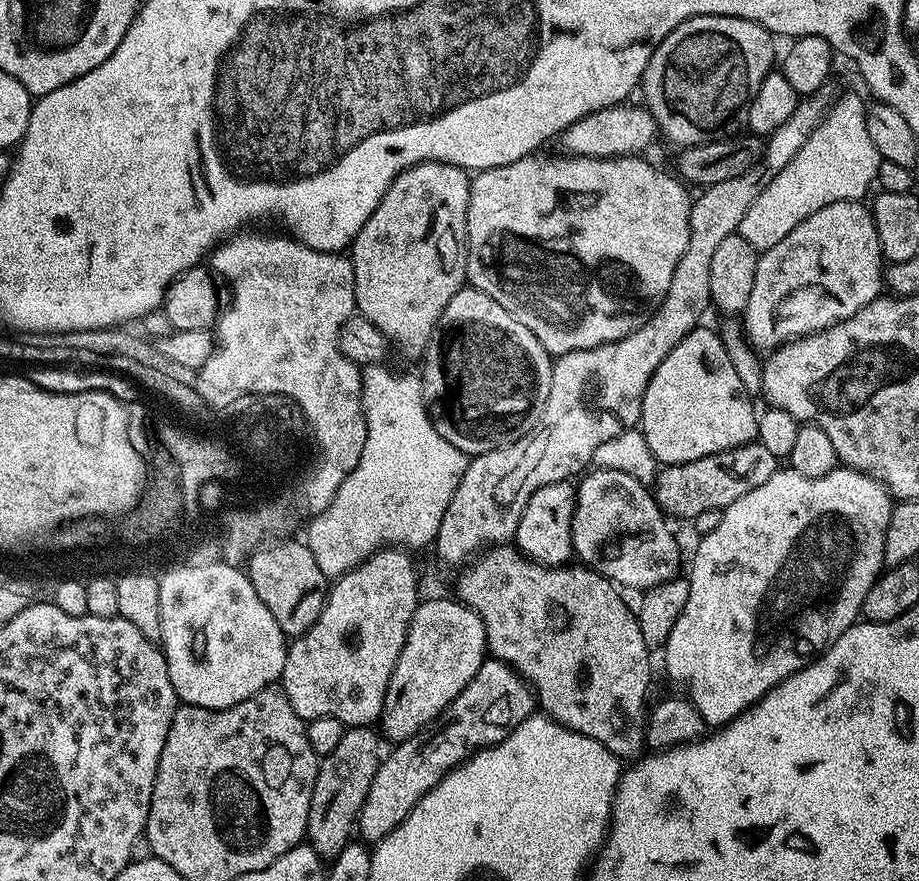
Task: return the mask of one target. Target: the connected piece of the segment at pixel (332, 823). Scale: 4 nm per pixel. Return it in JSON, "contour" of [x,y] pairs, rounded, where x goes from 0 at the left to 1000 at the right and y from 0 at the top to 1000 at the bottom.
{"contour":[[[375,825],[368,848],[359,851],[359,856],[355,856],[347,864],[342,901],[337,906],[333,953],[354,977],[365,976],[384,952],[396,907],[403,897],[403,888],[407,888],[407,879],[416,862],[412,839],[415,840],[415,837],[408,825]]]}

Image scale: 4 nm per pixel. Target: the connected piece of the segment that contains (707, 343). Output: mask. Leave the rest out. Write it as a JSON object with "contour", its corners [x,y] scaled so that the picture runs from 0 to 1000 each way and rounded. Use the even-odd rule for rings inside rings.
{"contour":[[[758,370],[754,377],[746,379],[746,384],[742,384],[742,388],[738,388],[738,393],[733,393],[733,397],[729,397],[729,402],[725,402],[725,406],[720,406],[720,411],[716,415],[716,420],[712,420],[712,425],[707,429],[707,434],[701,444],[699,456],[699,465],[696,467],[696,479],[694,488],[703,497],[703,506],[707,506],[707,511],[712,515],[712,520],[719,528],[741,527],[742,524],[751,524],[758,522],[765,518],[771,518],[778,513],[789,513],[795,509],[802,509],[808,504],[819,503],[825,495],[825,463],[822,463],[819,451],[815,449],[810,440],[806,430],[803,429],[803,420],[799,418],[794,405],[790,402],[790,393],[785,386],[782,376],[766,372],[767,370]]]}

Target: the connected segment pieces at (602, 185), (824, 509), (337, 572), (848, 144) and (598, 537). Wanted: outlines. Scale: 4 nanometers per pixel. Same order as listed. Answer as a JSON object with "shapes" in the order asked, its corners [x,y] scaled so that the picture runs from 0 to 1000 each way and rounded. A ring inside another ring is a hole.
{"shapes":[[[[580,175],[572,179],[564,179],[564,184],[555,184],[551,188],[542,188],[541,191],[528,191],[519,194],[511,204],[511,227],[509,229],[509,242],[507,243],[507,261],[509,262],[509,308],[507,318],[513,326],[518,327],[521,331],[527,331],[533,338],[538,338],[538,343],[542,343],[542,347],[546,347],[551,352],[555,352],[555,356],[559,356],[559,361],[564,361],[564,365],[568,365],[568,370],[572,370],[572,375],[577,375],[577,379],[581,379],[581,384],[585,384],[585,388],[590,388],[590,393],[596,400],[596,403],[604,406],[624,400],[625,397],[638,397],[639,395],[650,395],[656,390],[667,390],[670,386],[676,386],[686,380],[690,375],[694,375],[703,367],[705,360],[713,354],[720,342],[724,334],[729,329],[729,318],[733,316],[733,306],[738,302],[738,297],[742,293],[742,288],[749,283],[751,275],[751,266],[753,258],[751,257],[751,243],[753,242],[754,224],[749,222],[750,215],[730,194],[721,195],[718,191],[713,191],[709,186],[696,182],[695,176],[691,177],[619,177],[617,175],[608,175],[609,177],[592,177],[593,175]]],[[[861,529],[845,533],[829,552],[816,556],[816,561],[807,561],[803,570],[786,580],[786,593],[773,602],[773,606],[761,610],[762,619],[753,631],[753,650],[746,654],[751,665],[751,679],[746,679],[746,688],[742,688],[742,697],[738,697],[738,706],[733,706],[733,715],[729,715],[729,724],[725,724],[720,737],[723,743],[723,763],[746,787],[748,793],[760,806],[767,823],[787,824],[799,814],[805,813],[818,800],[825,798],[839,781],[847,780],[855,770],[860,770],[868,760],[884,753],[906,729],[927,709],[937,703],[940,694],[940,680],[958,654],[962,639],[962,616],[964,615],[964,597],[968,597],[968,583],[973,575],[973,565],[966,554],[950,540],[943,540],[928,531],[911,529],[890,543],[881,543],[877,538],[868,538]]],[[[394,436],[394,461],[398,506],[394,506],[390,529],[385,529],[372,552],[368,552],[355,579],[343,582],[335,595],[333,616],[337,629],[342,629],[346,647],[350,647],[350,652],[361,661],[416,622],[434,620],[449,624],[465,617],[467,621],[474,612],[485,574],[490,574],[490,565],[494,565],[494,556],[498,556],[498,547],[503,547],[503,538],[509,531],[510,519],[485,502],[471,481],[466,485],[470,499],[466,499],[466,495],[461,495],[461,499],[453,499],[453,486],[444,486],[444,481],[440,481],[440,472],[431,472],[431,459],[422,459],[422,449],[400,449],[400,436]],[[422,472],[427,472],[427,477],[435,477],[435,486],[431,486],[431,481],[422,481]]],[[[923,104],[911,112],[897,132],[896,138],[877,157],[873,170],[860,179],[860,184],[841,202],[838,211],[825,220],[820,234],[812,238],[803,266],[823,281],[824,287],[847,279],[868,252],[881,247],[894,234],[903,229],[941,226],[940,221],[954,208],[953,199],[958,187],[955,166],[951,166],[942,148],[940,133],[941,115],[936,115],[929,106]]],[[[645,530],[630,541],[626,555],[622,625],[632,641],[646,646],[676,669],[704,670],[739,650],[736,648],[740,645],[740,617],[727,597],[728,591],[715,574],[713,562],[699,547],[686,543],[686,538],[677,538],[677,533]]]]}

